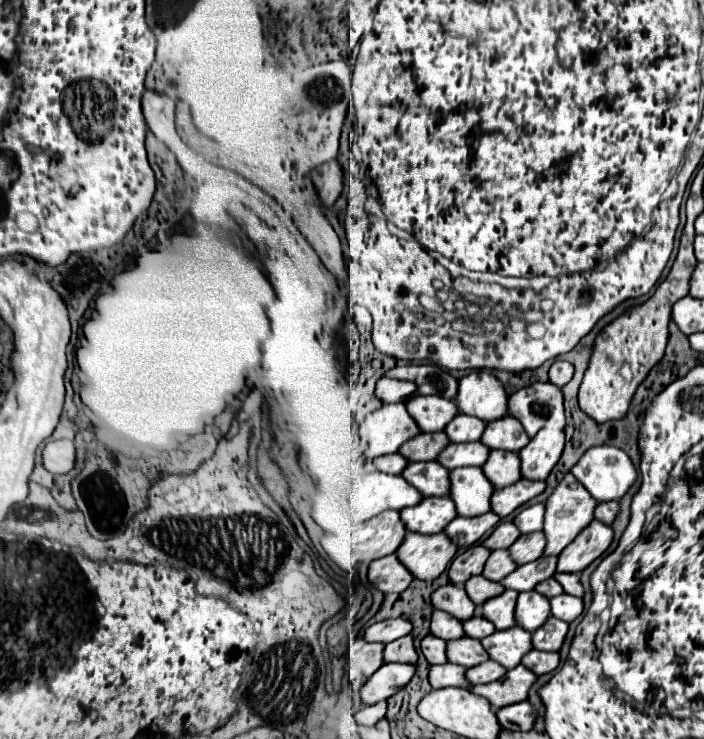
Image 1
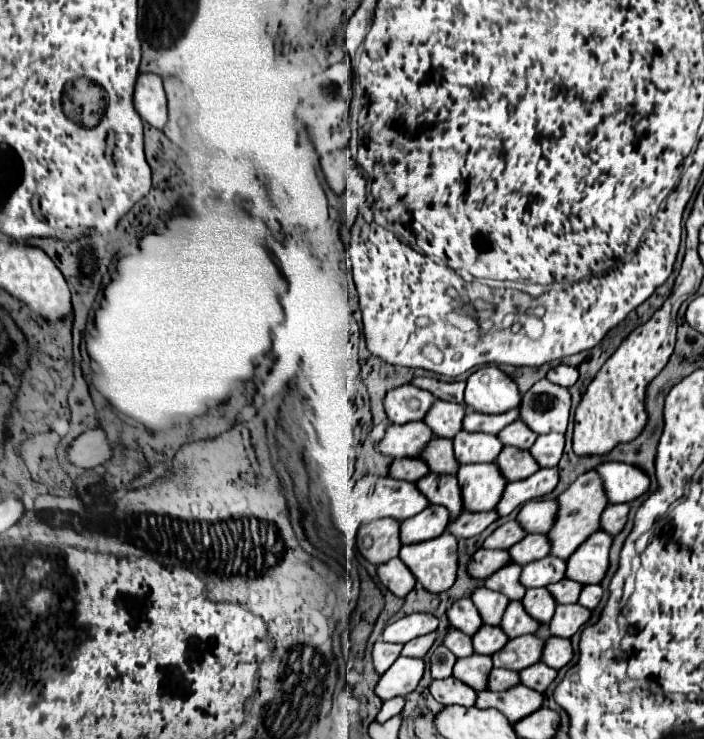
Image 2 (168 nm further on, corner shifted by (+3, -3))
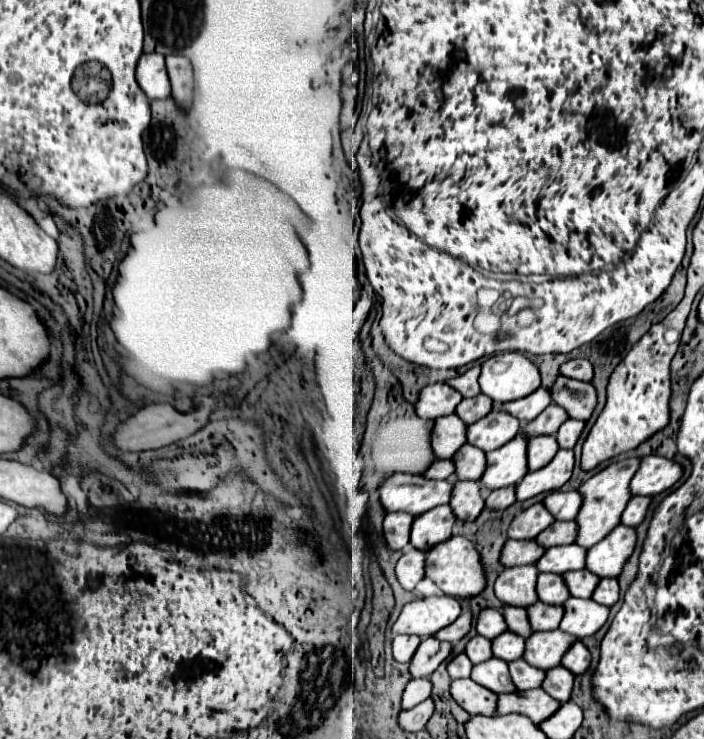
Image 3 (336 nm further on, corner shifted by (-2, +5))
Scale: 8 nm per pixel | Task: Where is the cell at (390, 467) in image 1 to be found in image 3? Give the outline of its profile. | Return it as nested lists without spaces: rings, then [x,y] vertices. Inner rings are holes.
[[[436,460],[426,472],[424,476],[430,480],[448,480],[452,474],[456,472],[454,462],[452,460]]]

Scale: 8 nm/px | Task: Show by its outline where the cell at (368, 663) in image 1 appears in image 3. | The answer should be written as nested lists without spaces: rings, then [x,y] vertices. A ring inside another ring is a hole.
[[[396,636],[392,642],[392,654],[398,662],[410,662],[418,644],[422,640],[418,636]]]

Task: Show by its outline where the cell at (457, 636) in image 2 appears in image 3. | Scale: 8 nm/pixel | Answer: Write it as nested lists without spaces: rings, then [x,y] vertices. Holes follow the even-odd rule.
[[[474,636],[466,646],[466,656],[472,660],[472,664],[480,664],[480,662],[490,660],[494,656],[492,648],[490,648],[490,640],[486,640],[482,636]]]

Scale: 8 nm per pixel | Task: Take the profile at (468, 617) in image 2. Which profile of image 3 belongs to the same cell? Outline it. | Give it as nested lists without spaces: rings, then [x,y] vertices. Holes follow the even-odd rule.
[[[486,608],[486,610],[480,612],[476,630],[478,630],[480,636],[484,636],[484,638],[488,638],[488,640],[494,640],[494,636],[500,636],[502,632],[506,632],[508,626],[506,626],[506,622],[504,622],[504,616],[502,616],[498,610]]]

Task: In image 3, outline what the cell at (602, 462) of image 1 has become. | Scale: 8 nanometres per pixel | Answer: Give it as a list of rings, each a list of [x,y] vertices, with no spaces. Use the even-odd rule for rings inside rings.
[[[646,456],[640,464],[640,470],[632,478],[630,490],[632,494],[642,494],[642,496],[656,496],[664,490],[670,490],[680,478],[684,470],[678,462],[664,458],[664,456]]]

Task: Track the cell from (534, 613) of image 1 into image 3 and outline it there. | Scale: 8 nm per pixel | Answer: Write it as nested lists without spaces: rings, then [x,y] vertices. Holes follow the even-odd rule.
[[[542,572],[538,574],[538,586],[536,586],[538,598],[544,604],[564,604],[570,598],[570,592],[566,588],[566,582],[562,580],[562,576],[554,574],[554,572]]]

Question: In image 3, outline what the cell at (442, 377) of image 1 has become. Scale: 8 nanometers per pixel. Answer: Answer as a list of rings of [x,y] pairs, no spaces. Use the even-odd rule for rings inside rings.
[[[474,366],[474,368],[470,368],[466,374],[462,374],[462,376],[458,376],[458,378],[452,378],[452,380],[448,380],[446,384],[450,384],[452,388],[458,388],[458,392],[460,392],[464,398],[474,398],[474,396],[480,394],[478,376],[480,376],[480,366]]]

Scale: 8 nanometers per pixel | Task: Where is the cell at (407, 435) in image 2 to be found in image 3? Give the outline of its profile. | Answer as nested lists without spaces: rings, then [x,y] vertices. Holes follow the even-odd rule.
[[[442,416],[436,420],[432,430],[432,448],[438,458],[454,458],[458,448],[466,444],[466,424],[456,416]]]

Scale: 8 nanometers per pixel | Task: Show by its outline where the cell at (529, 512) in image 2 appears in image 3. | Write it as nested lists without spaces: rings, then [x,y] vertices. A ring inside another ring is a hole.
[[[552,492],[544,500],[546,508],[556,516],[556,520],[574,520],[578,514],[578,508],[582,506],[582,494],[572,492]]]

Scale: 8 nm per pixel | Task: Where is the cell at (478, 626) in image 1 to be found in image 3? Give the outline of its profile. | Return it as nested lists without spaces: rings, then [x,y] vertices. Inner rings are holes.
[[[504,632],[492,640],[492,650],[494,650],[494,656],[504,662],[520,660],[524,652],[524,638],[516,636],[514,632]]]

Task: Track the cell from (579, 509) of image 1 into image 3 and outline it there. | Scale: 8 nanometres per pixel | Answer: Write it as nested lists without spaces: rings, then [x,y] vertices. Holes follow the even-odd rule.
[[[640,456],[626,458],[622,462],[614,462],[614,464],[610,464],[608,468],[604,468],[602,472],[598,472],[596,476],[592,476],[590,480],[586,480],[580,486],[580,492],[584,496],[584,504],[582,504],[582,508],[580,508],[578,516],[576,516],[576,522],[580,526],[576,544],[584,546],[584,548],[592,548],[594,544],[604,540],[604,536],[608,536],[620,524],[622,512],[626,510],[626,506],[628,506],[628,502],[632,498],[630,480],[634,478],[634,472],[640,468],[640,462],[642,462]]]

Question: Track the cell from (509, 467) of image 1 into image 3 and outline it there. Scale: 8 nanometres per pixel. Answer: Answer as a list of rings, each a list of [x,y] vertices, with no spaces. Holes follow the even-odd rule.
[[[532,436],[528,442],[528,468],[540,470],[544,468],[558,452],[558,442],[554,436]]]

